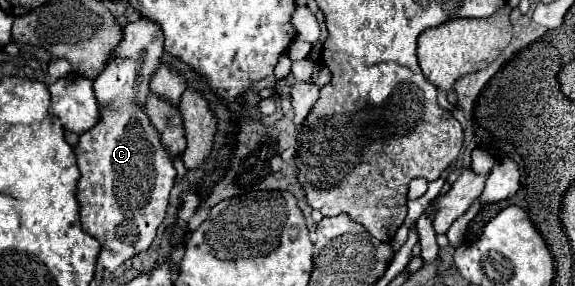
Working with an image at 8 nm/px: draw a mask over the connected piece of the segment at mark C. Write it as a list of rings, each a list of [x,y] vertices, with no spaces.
[[[141,16],[131,22],[123,30],[123,42],[113,52],[109,66],[101,76],[95,78],[97,100],[101,102],[101,122],[79,136],[79,144],[73,148],[79,164],[81,178],[77,182],[77,202],[81,214],[81,226],[87,234],[99,240],[101,254],[99,264],[105,270],[117,270],[125,264],[125,260],[137,256],[147,250],[155,238],[157,226],[165,218],[165,208],[169,204],[169,192],[175,182],[175,168],[159,144],[159,134],[153,130],[149,118],[145,118],[141,104],[145,102],[145,94],[149,92],[149,78],[157,70],[159,60],[163,56],[163,32],[157,22]]]

